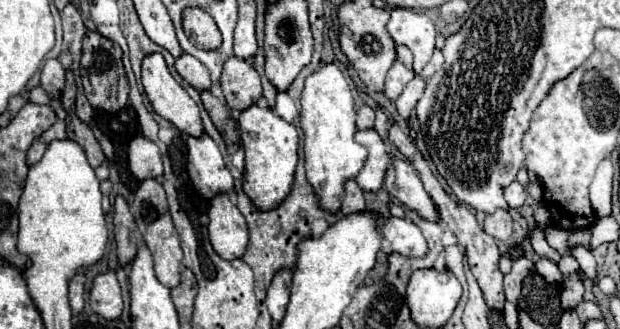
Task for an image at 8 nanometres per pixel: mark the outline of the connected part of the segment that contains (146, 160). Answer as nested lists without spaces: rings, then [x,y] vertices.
[[[137,136],[129,144],[129,170],[137,180],[147,180],[147,178],[161,178],[163,176],[163,164],[161,164],[161,152],[159,148],[143,138]]]

